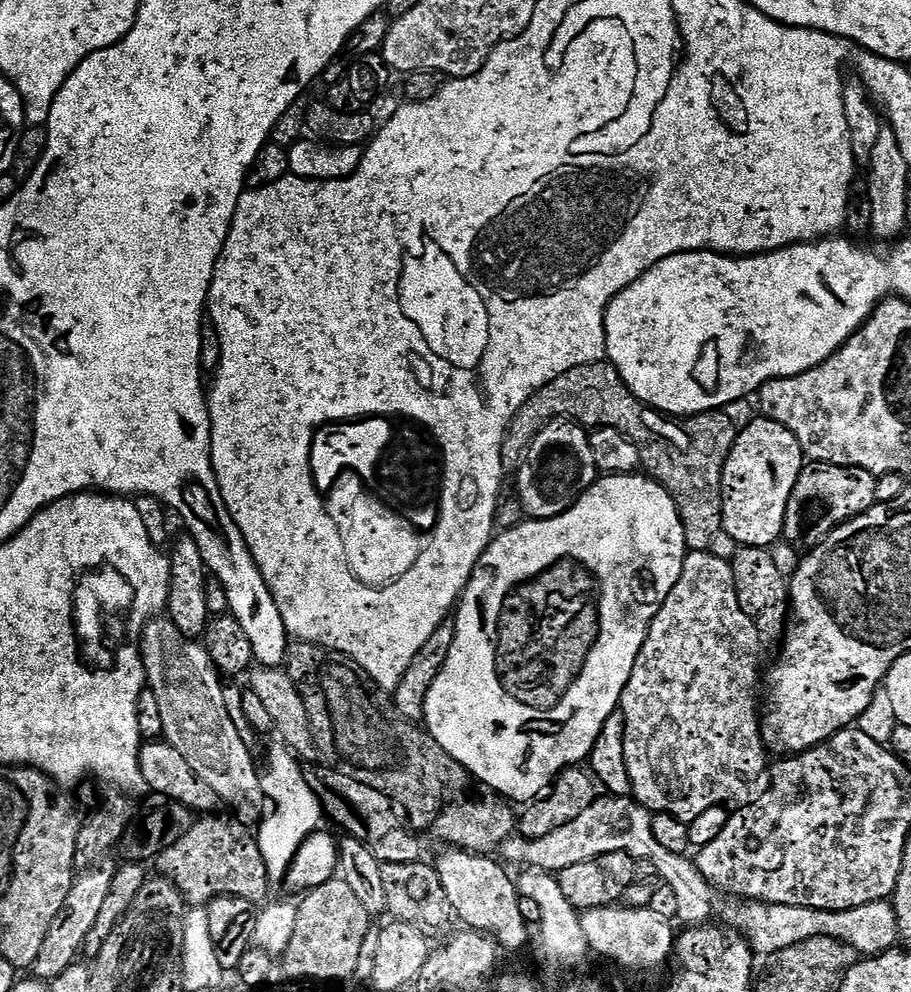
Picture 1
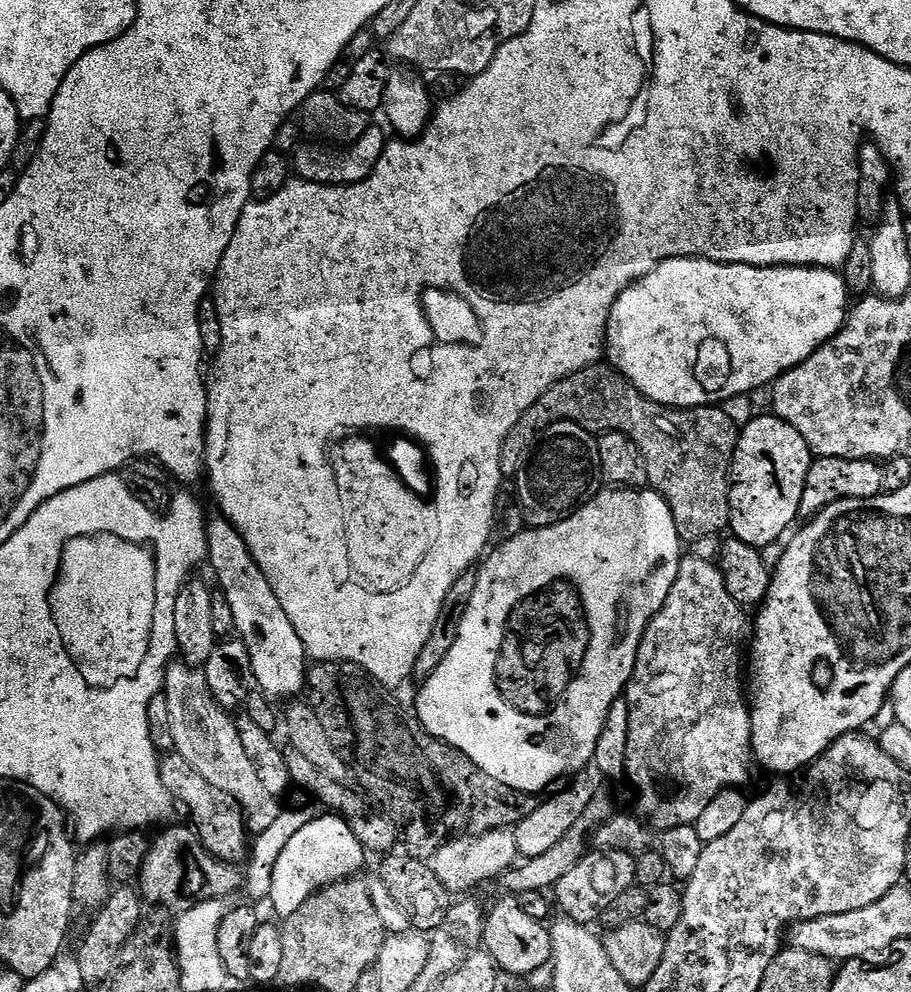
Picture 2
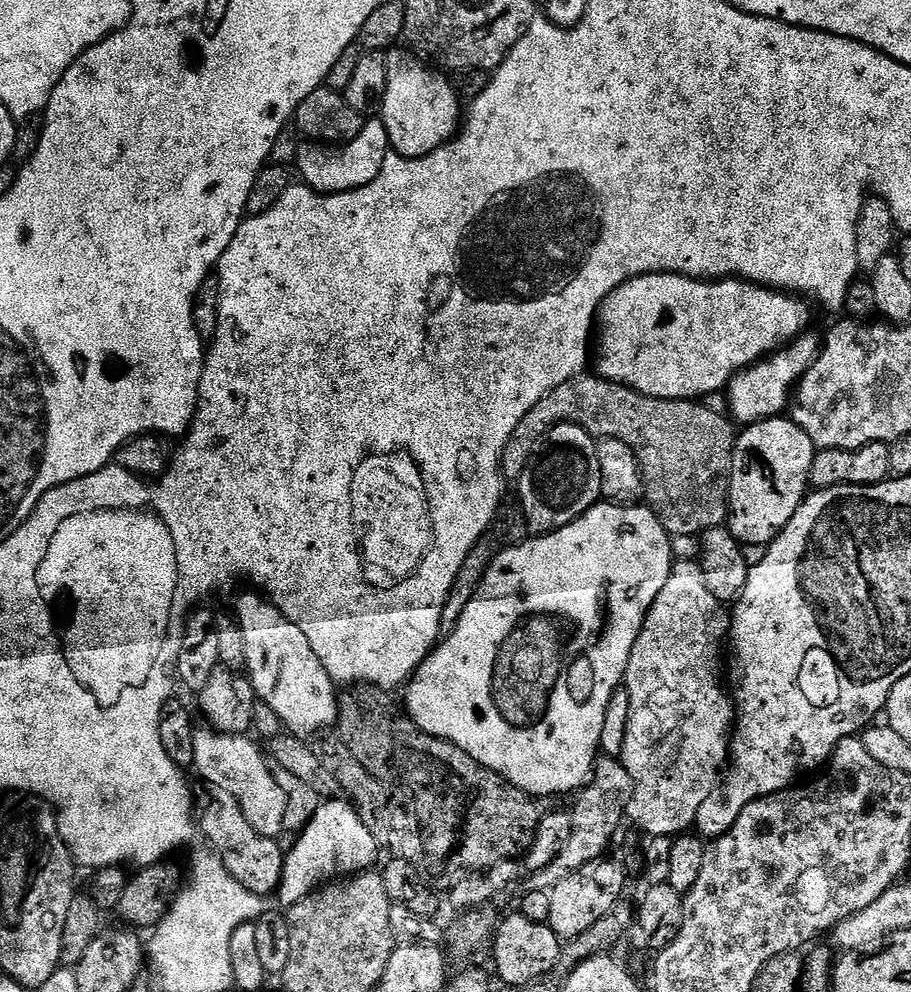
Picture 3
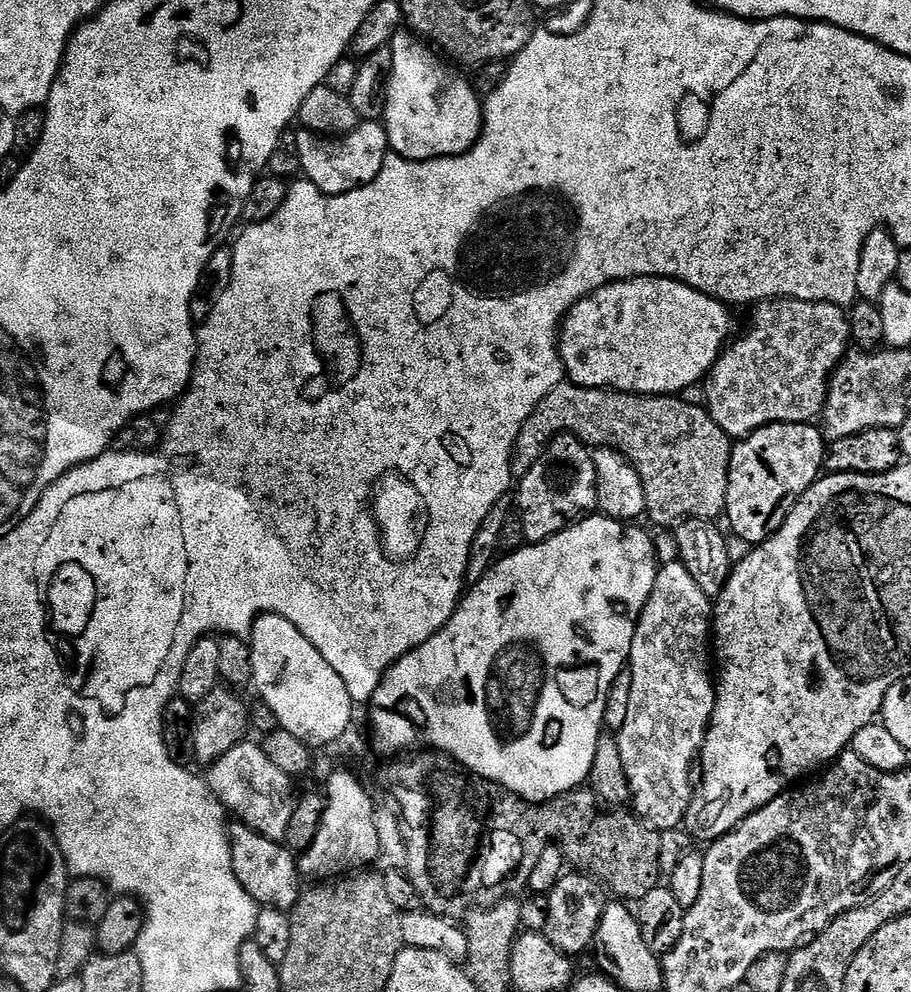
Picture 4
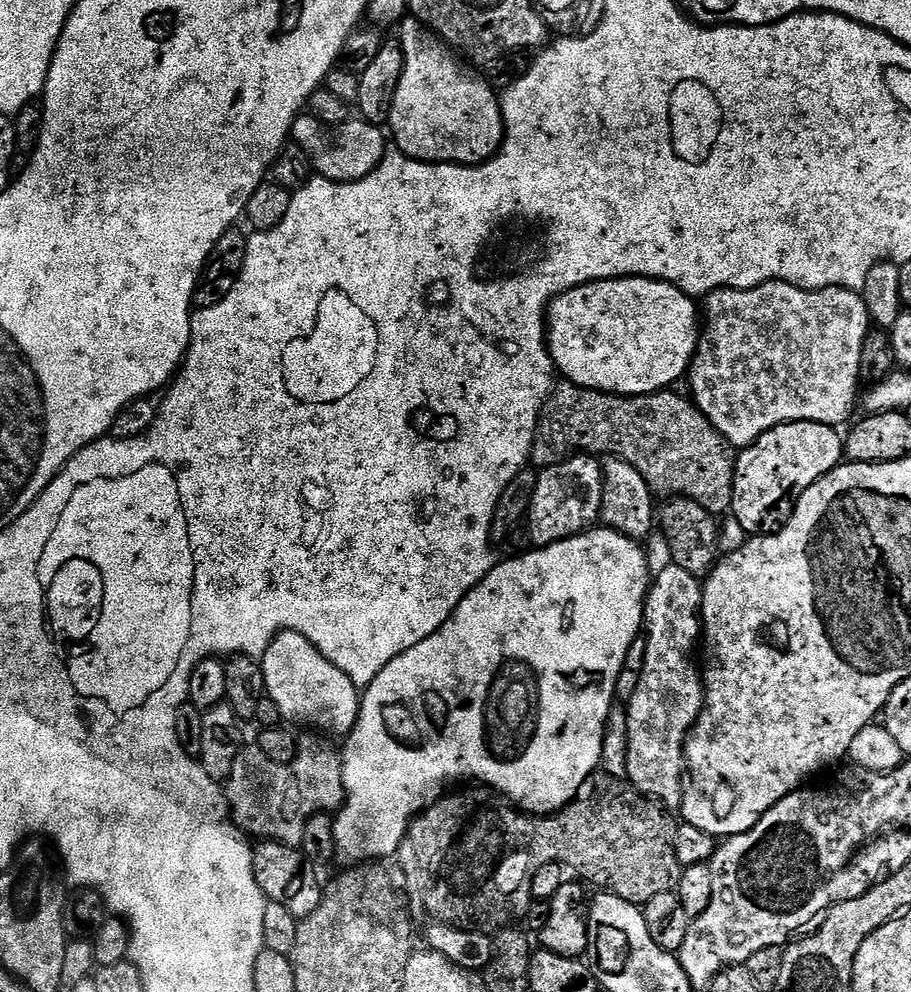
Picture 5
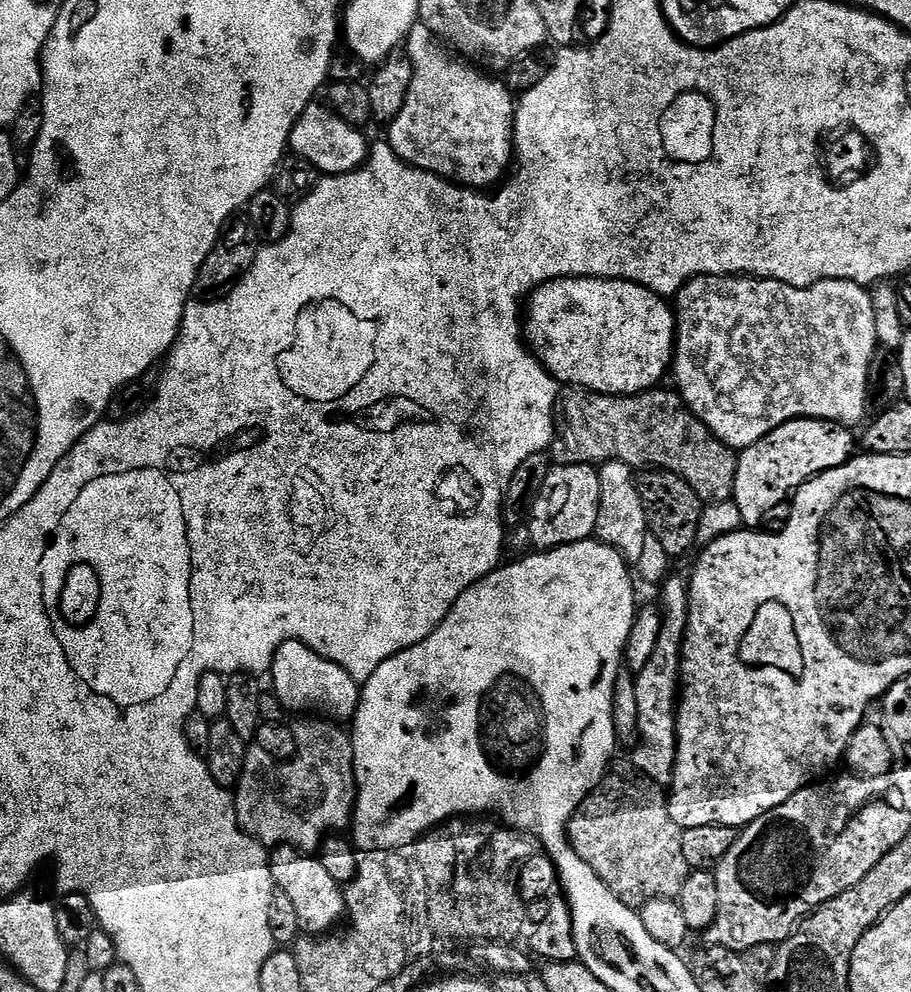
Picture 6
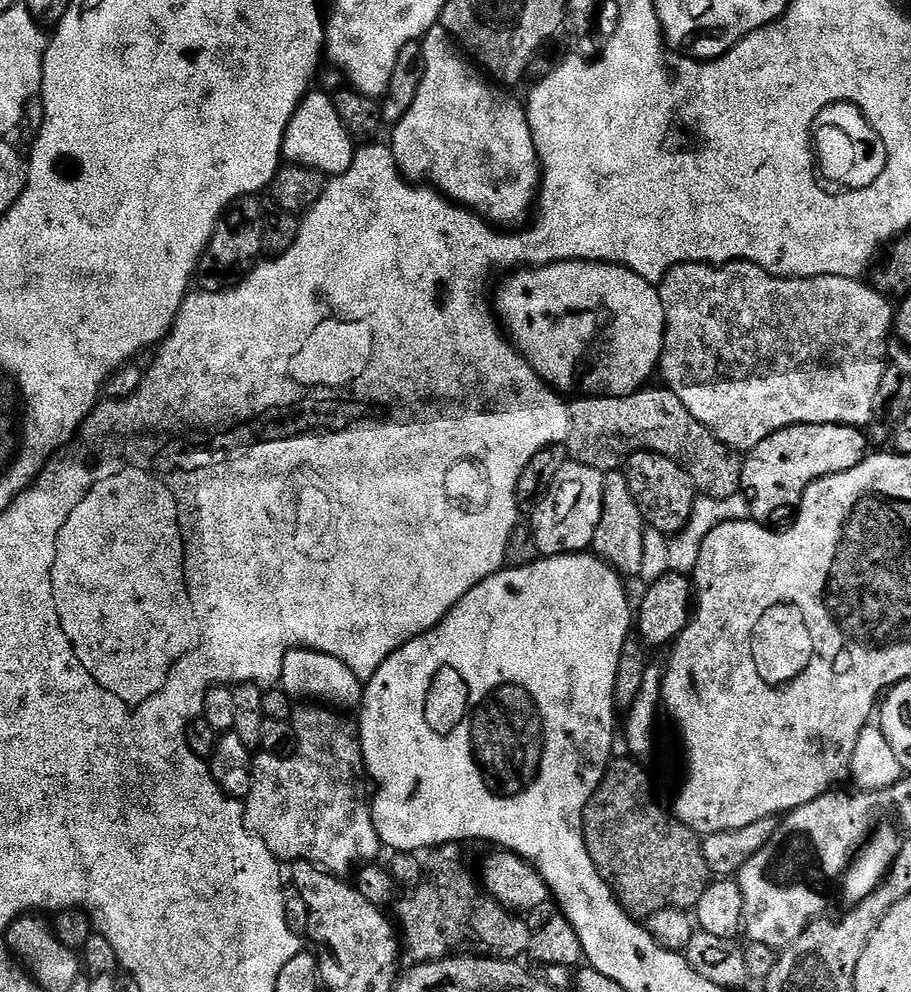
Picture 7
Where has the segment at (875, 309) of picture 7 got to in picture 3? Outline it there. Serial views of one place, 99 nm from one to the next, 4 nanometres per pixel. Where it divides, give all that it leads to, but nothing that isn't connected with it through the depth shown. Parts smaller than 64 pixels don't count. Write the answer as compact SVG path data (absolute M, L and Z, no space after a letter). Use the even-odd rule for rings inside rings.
M808 330L797 336L792 343L773 352L771 356L744 368L731 380L726 389L731 419L737 425L747 426L756 424L759 420L779 417L783 413L780 411L789 407L796 385L818 358L821 347L821 337L816 337L812 330Z

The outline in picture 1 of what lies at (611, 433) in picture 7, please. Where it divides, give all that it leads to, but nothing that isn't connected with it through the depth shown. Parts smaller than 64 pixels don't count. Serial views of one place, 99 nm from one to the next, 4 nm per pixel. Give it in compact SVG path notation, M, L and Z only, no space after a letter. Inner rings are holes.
M610 362L578 366L540 388L520 407L520 413L512 419L506 437L506 448L509 453L523 453L532 440L547 424L560 421L575 422L585 429L617 428L626 434L640 448L640 459L647 475L659 482L669 494L680 512L684 523L684 537L689 549L693 552L706 552L713 547L712 539L721 535L724 519L722 518L722 474L726 458L736 441L737 429L722 410L700 412L696 416L684 419L669 418L655 408L645 406L626 386L616 367Z

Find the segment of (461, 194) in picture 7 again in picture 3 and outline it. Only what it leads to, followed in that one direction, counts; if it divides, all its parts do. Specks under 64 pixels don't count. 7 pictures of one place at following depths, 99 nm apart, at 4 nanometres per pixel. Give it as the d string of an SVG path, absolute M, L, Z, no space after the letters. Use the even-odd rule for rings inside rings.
M396 46L387 53L388 81L386 82L384 101L380 103L378 109L378 116L384 121L388 131L388 143L391 151L408 160L413 160L438 150L455 137L462 127L462 108L460 112L460 96L456 93L455 86L443 76L443 74L445 75L443 71L437 70L435 67L427 68L423 64L425 61L419 55L413 54L411 51L403 52L401 48Z

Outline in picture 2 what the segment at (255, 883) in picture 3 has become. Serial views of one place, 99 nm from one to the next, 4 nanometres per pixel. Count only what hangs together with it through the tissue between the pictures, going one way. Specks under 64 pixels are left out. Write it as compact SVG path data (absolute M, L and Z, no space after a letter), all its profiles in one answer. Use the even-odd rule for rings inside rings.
M168 754L161 759L160 777L162 786L172 795L173 801L177 805L184 804L188 811L191 827L206 848L214 854L217 860L224 860L228 864L239 865L240 860L247 861L250 856L250 833L244 819L244 811L240 808L240 803L226 790L218 790L218 786L206 782L186 758L175 754Z

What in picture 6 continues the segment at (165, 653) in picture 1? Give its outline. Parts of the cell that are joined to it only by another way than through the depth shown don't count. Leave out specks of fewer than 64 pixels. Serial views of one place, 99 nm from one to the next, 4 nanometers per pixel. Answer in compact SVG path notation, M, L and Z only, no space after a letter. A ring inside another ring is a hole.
M300 718L297 724L294 724L296 733L296 757L287 762L275 760L270 754L266 754L266 750L262 750L259 746L252 746L245 751L244 769L240 775L239 782L236 783L234 789L234 803L236 806L236 817L247 836L252 836L255 840L259 840L265 846L283 846L285 848L295 848L296 851L305 854L312 854L317 851L322 843L333 834L340 834L345 831L352 823L352 813L356 811L356 771L354 770L354 746L352 745L352 737L347 731L344 732L339 723L329 722L324 718Z

